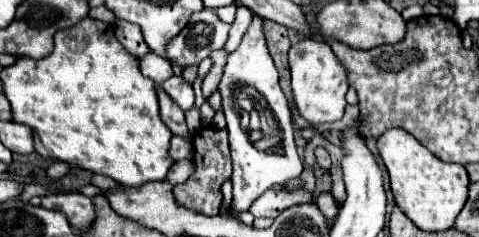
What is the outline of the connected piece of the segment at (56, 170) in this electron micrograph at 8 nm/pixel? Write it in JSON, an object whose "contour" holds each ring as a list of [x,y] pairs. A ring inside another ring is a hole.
{"contour":[[[55,161],[46,169],[46,175],[52,180],[58,180],[65,176],[70,169],[70,165],[66,162]]]}

